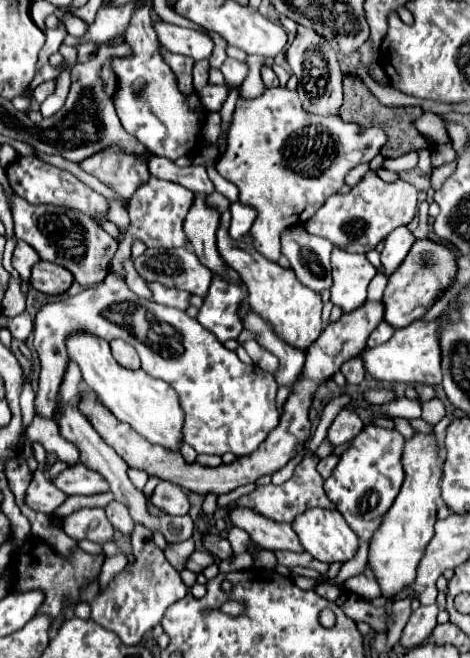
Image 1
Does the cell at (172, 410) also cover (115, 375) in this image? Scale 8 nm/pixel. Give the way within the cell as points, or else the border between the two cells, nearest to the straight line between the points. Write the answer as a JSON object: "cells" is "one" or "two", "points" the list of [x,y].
{"cells":"one","points":[[144,397]]}

